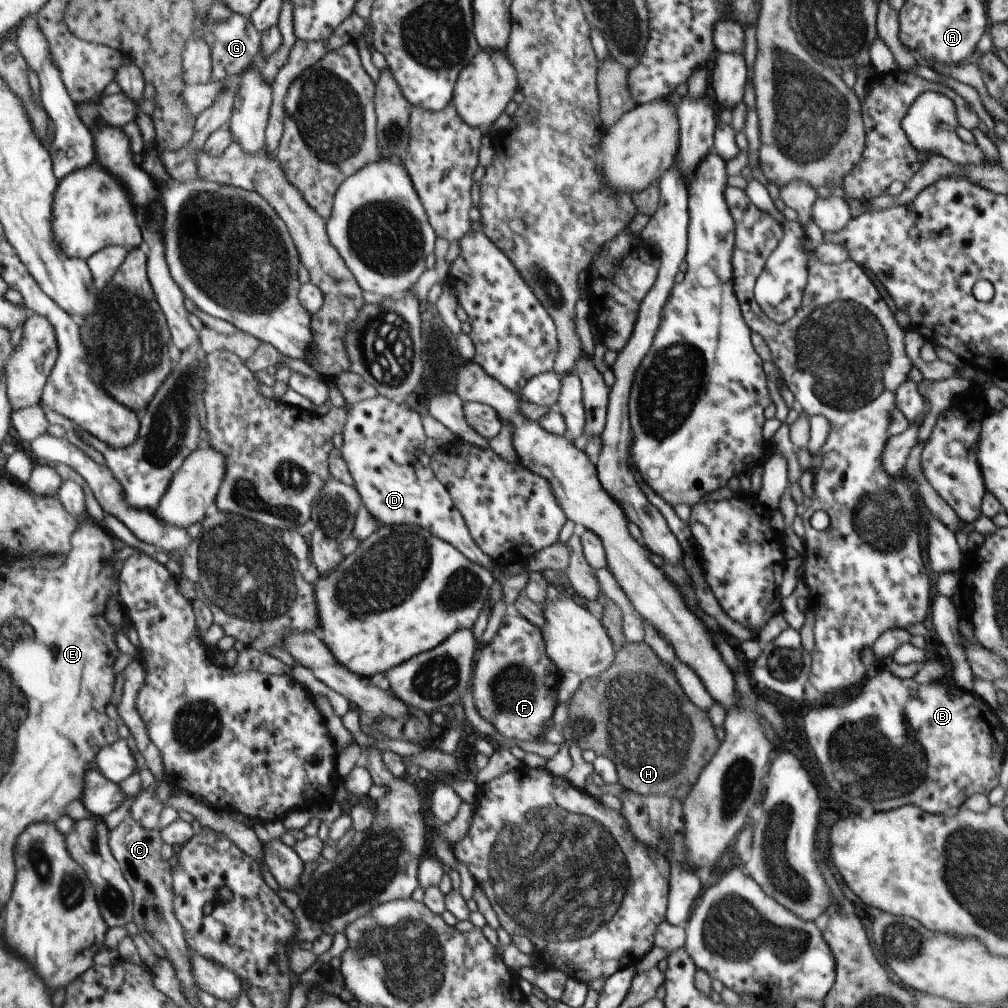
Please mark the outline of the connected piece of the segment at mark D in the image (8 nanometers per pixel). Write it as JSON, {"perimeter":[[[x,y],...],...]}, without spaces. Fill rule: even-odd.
{"perimeter":[[[377,395],[349,407],[342,436],[342,455],[353,475],[353,485],[381,525],[418,526],[458,548],[472,563],[499,570],[499,564],[476,545],[445,485],[431,472],[429,456],[423,450],[425,434],[421,420],[413,410]]]}

